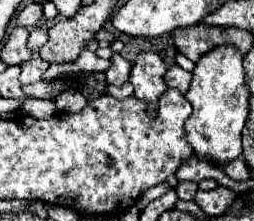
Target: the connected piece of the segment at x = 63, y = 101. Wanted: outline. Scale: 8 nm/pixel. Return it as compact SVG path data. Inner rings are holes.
M78 89L64 91L60 97L56 97L56 107L60 113L76 113L86 105L84 95Z

